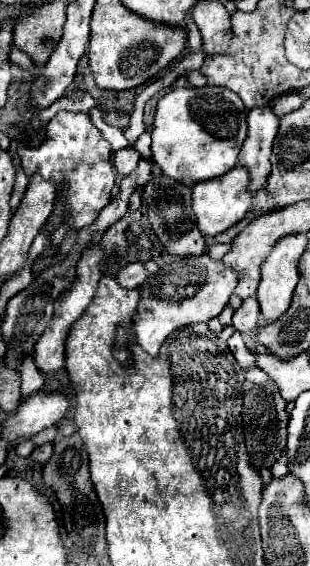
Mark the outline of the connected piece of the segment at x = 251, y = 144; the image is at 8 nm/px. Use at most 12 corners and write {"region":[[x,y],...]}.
{"region":[[269,106],[249,110],[239,164],[251,194],[265,188],[279,118]]}

